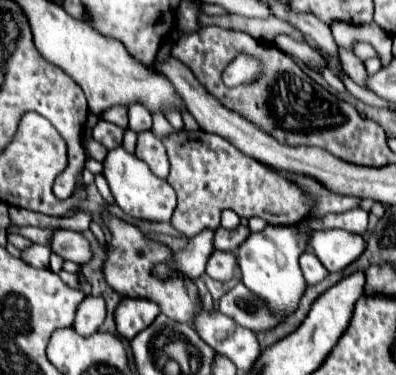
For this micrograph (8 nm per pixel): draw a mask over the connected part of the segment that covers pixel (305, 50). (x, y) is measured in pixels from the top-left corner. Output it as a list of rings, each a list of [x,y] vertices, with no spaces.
[[[278,34],[278,36],[274,38],[274,44],[276,44],[280,50],[284,50],[288,56],[298,58],[298,60],[302,60],[304,64],[312,64],[312,66],[316,66],[316,68],[320,68],[320,66],[326,64],[316,50],[312,50],[308,44],[300,42],[300,40],[294,40],[292,36]]]

